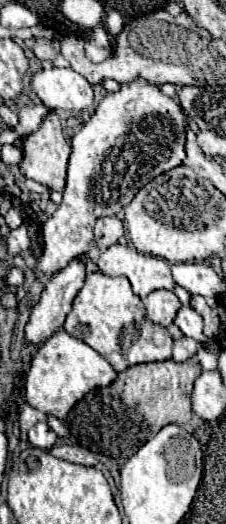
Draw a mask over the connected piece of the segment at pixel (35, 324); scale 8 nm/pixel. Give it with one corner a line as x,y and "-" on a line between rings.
74,259
66,269
58,271
44,287
38,303
32,307
32,313
30,313
30,319
24,327
24,335
26,335
26,343
28,345
42,345
48,337
52,337
58,329
62,329
64,325
64,319
66,315
70,313
72,309
72,301
76,297
76,293
82,289
84,285
84,279
86,279
86,271
84,271
84,263
80,263
78,259

